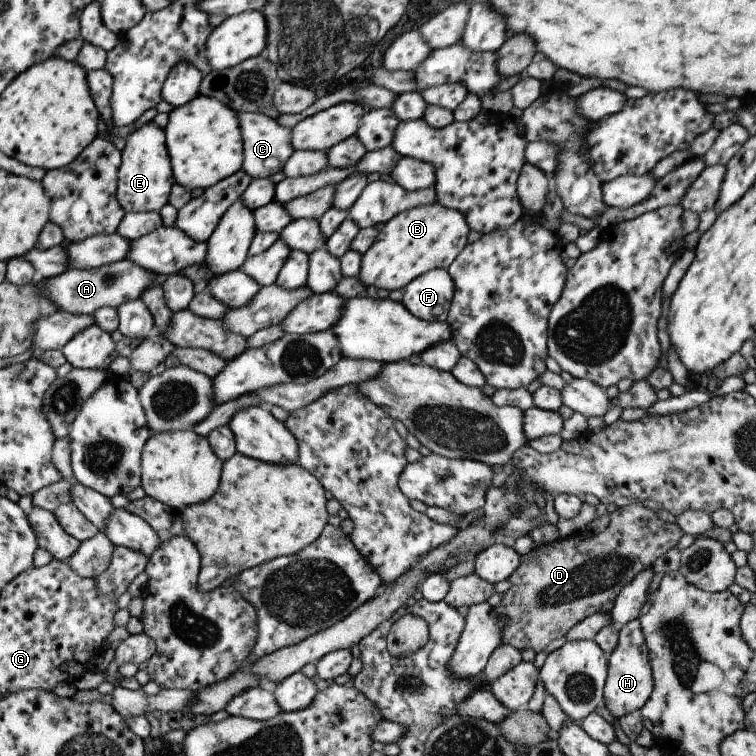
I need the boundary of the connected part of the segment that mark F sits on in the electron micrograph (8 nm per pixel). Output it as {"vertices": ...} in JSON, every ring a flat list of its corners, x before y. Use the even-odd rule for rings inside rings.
{"vertices":[[431,269,413,279,402,295,403,306,424,321,445,321,454,286,446,269]]}

